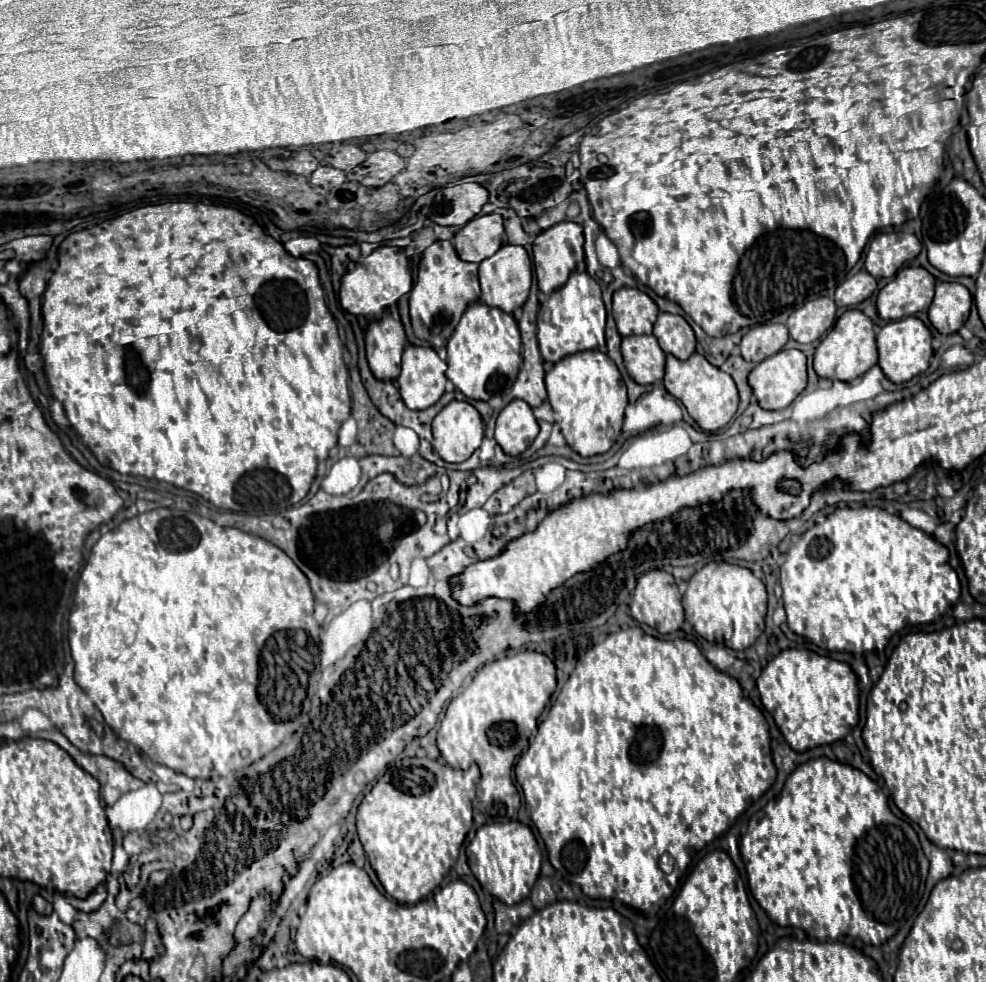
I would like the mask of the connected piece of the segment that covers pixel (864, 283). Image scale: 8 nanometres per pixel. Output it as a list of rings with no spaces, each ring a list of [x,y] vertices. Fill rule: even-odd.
[[[860,271],[838,285],[836,305],[838,307],[856,307],[864,299],[868,299],[874,291],[876,291],[876,279],[870,273]]]

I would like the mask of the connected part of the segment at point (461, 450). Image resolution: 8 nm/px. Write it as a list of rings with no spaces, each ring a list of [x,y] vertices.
[[[450,401],[434,417],[432,433],[434,451],[448,463],[460,463],[480,447],[484,423],[470,403]]]

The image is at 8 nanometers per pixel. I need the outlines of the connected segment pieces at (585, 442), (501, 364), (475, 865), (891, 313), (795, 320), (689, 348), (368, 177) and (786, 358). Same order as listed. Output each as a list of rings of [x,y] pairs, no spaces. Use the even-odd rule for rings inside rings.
[[[580,351],[558,361],[544,377],[554,421],[566,443],[582,457],[606,453],[622,431],[624,409],[628,405],[626,385],[616,363],[602,351]]]
[[[480,301],[472,303],[464,311],[456,331],[446,343],[446,351],[448,351],[446,377],[468,399],[488,401],[492,395],[510,389],[514,377],[518,377],[518,369],[522,365],[520,345],[522,341],[520,341],[518,325],[510,313],[492,309]]]
[[[520,821],[482,825],[472,843],[466,847],[466,857],[480,885],[506,905],[516,905],[530,895],[530,889],[540,875],[542,863],[542,852],[532,829]]]
[[[906,265],[892,281],[878,291],[878,313],[886,321],[896,321],[918,311],[926,311],[934,299],[936,279],[924,269]]]
[[[818,297],[796,309],[788,317],[786,327],[794,341],[812,343],[826,335],[832,329],[834,321],[836,321],[834,301],[830,297]]]
[[[658,313],[654,323],[654,337],[666,353],[672,353],[678,359],[688,359],[696,349],[694,331],[680,315]]]
[[[374,151],[362,165],[348,173],[348,179],[358,181],[364,187],[382,187],[392,181],[404,167],[404,159],[394,151]]]
[[[782,349],[776,355],[758,363],[752,369],[748,381],[750,381],[750,387],[756,393],[760,407],[770,409],[770,411],[784,409],[806,389],[806,355],[798,349]]]

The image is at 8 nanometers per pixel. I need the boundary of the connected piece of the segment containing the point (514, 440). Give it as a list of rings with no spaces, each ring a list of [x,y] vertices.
[[[510,401],[496,419],[496,441],[508,455],[520,455],[536,439],[540,427],[532,415],[532,407],[522,401]]]

